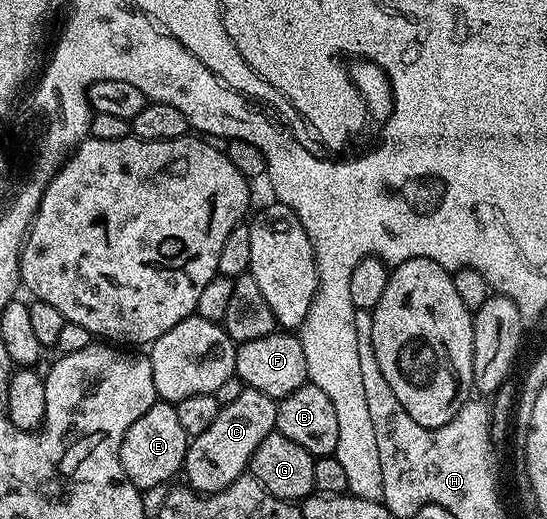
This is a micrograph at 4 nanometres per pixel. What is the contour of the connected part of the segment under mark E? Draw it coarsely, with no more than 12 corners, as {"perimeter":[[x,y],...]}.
{"perimeter":[[158,401],[123,436],[119,460],[144,492],[182,473],[191,439]]}

